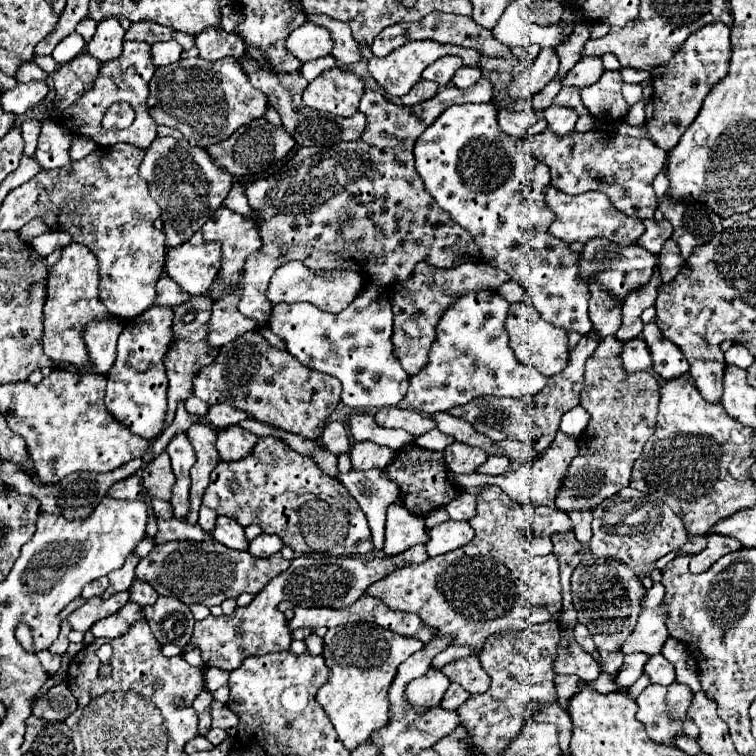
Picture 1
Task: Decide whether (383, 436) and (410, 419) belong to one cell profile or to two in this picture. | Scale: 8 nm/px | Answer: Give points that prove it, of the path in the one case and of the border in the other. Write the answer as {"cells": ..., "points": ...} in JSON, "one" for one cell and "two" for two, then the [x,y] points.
{"cells":"two","points":[[374,417],[376,419],[376,422],[380,426],[383,426],[384,428],[405,430],[414,438]]}

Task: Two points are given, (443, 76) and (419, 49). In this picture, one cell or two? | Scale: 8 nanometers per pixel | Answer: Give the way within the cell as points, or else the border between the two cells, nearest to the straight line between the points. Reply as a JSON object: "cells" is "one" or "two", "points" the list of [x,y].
{"cells":"two","points":[[421,79],[423,71],[430,64],[446,56],[459,56],[463,60],[463,65]]}

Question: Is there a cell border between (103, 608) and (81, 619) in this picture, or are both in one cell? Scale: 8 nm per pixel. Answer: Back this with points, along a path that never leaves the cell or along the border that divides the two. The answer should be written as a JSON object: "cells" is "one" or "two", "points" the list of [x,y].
{"cells":"one","points":[[93,615]]}

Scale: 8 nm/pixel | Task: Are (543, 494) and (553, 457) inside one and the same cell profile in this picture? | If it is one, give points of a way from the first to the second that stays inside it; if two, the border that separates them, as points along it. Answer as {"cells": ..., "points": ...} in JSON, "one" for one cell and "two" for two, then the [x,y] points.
{"cells":"one","points":[[542,493]]}

